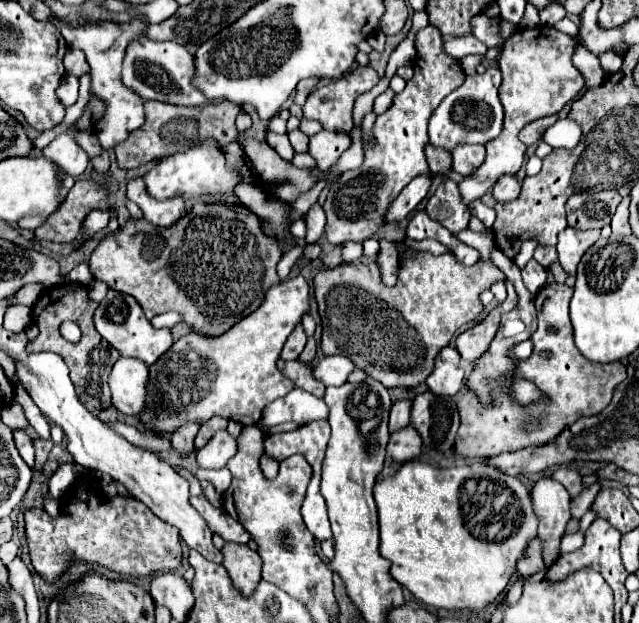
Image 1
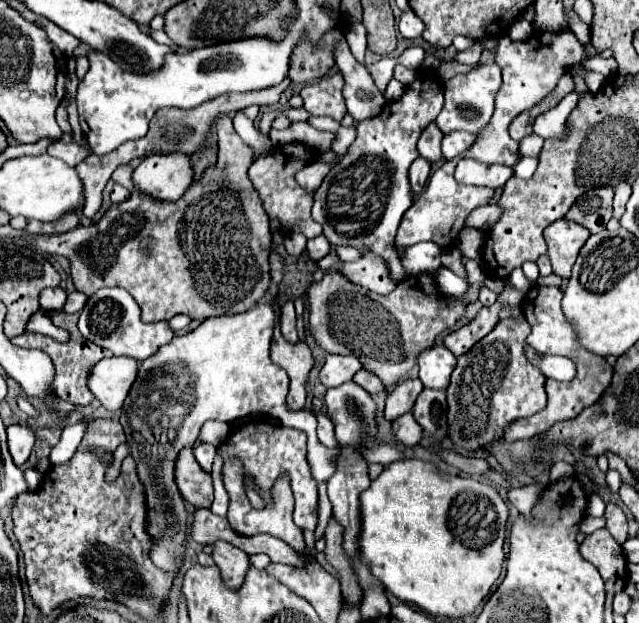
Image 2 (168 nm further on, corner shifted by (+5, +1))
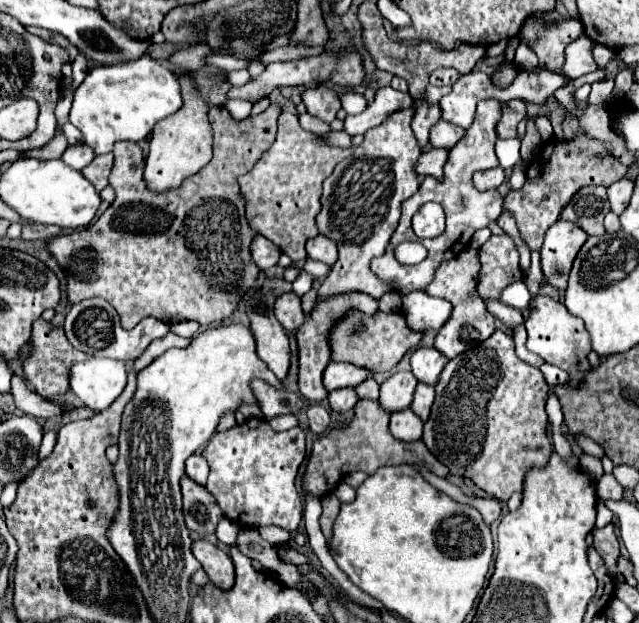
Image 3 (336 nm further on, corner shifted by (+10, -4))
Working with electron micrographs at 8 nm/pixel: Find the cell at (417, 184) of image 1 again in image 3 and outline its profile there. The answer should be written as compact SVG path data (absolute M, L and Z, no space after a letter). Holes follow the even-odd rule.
M428 148L420 154L418 162L416 162L416 174L418 176L434 176L434 178L442 178L442 166L448 158L448 152L446 150L434 150L434 148Z

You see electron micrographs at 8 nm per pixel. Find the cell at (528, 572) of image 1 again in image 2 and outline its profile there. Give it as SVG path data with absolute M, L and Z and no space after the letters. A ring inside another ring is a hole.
M585 516L583 519L583 525L581 525L581 531L585 531L585 533L589 535L589 533L601 529L601 527L605 527L605 519L603 519L603 517L597 518Z

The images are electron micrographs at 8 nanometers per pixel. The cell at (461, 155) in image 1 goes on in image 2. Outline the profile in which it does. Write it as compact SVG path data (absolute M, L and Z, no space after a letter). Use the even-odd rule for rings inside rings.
M455 131L455 133L445 133L443 141L441 141L441 151L445 159L453 159L457 155L461 155L463 151L467 151L475 141L473 133L463 133L463 131Z

